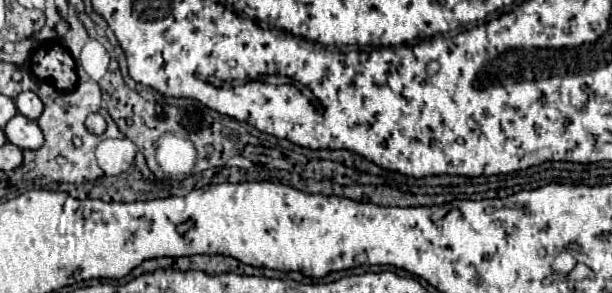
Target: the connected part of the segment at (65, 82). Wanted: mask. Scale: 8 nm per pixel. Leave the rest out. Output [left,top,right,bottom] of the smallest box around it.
[30,46,78,91]

